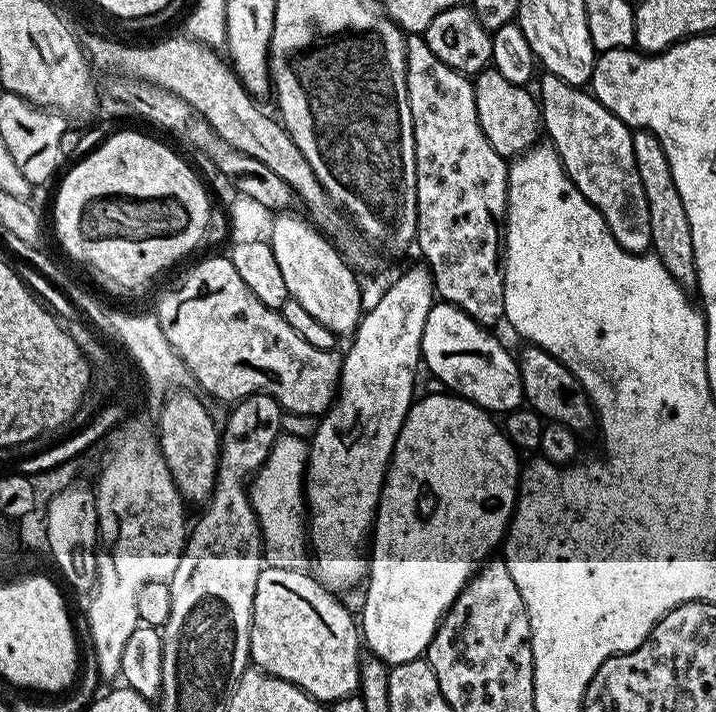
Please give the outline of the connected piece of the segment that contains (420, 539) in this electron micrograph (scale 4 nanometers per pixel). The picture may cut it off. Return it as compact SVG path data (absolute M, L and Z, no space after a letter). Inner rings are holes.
M443 394L444 396L424 396L413 403L406 414L406 422L396 439L392 451L392 460L388 464L388 474L384 478L384 489L380 491L380 504L376 508L376 519L370 533L370 559L366 571L366 587L364 588L365 606L358 613L358 627L362 633L363 643L373 657L384 661L385 665L395 666L405 664L411 660L419 660L427 653L430 642L436 633L436 627L441 618L450 610L450 606L458 598L458 594L466 586L466 582L480 569L481 564L493 555L492 552L501 547L508 530L508 523L512 521L512 513L516 510L516 493L520 490L520 474L522 460L519 460L518 449L503 427L496 424L491 415L476 404L465 400L463 396ZM408 480L424 480L424 485L412 484Z

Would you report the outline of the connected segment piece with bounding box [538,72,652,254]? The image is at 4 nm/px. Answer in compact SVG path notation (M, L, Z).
M544 72L541 77L538 103L542 128L566 174L596 207L614 242L618 242L622 250L647 253L652 247L650 206L646 206L642 178L638 178L638 162L634 162L633 129L606 110L591 91L562 82L562 78L552 72Z

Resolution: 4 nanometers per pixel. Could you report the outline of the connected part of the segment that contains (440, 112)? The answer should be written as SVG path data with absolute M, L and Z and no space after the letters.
M408 34L404 37L406 50L406 94L410 102L412 129L414 130L414 154L416 155L416 206L418 208L416 222L415 247L420 247L423 263L432 271L432 287L435 295L445 304L452 304L458 310L470 314L474 322L485 326L501 323L504 320L504 216L508 212L508 165L509 161L496 153L494 146L486 142L486 134L482 134L482 126L478 126L478 110L474 106L474 90L472 80L463 76L458 70L446 66L446 62L438 62L426 46L423 35Z

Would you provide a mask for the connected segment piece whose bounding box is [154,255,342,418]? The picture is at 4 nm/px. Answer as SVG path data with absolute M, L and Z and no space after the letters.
M227 255L212 256L194 265L188 277L157 302L154 313L166 340L188 368L195 387L205 397L235 402L261 392L274 398L284 412L317 418L332 407L336 389L340 387L341 353L330 348L310 346L310 342L302 339L277 309L262 306L262 302L254 298L250 286L242 282Z

